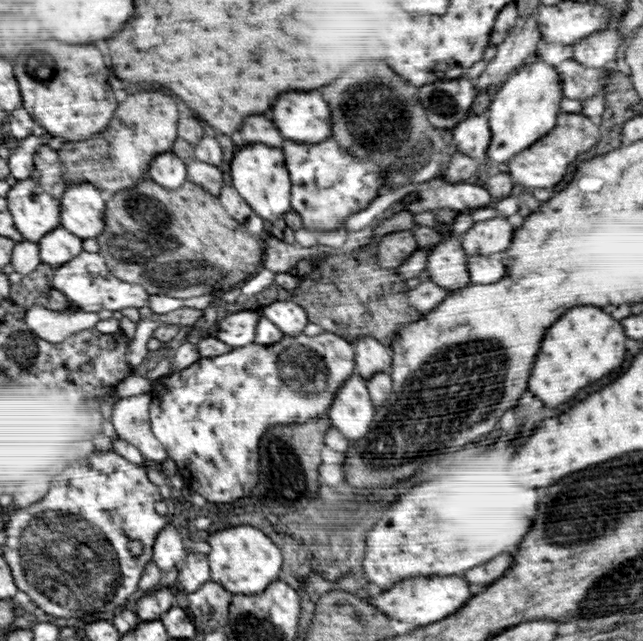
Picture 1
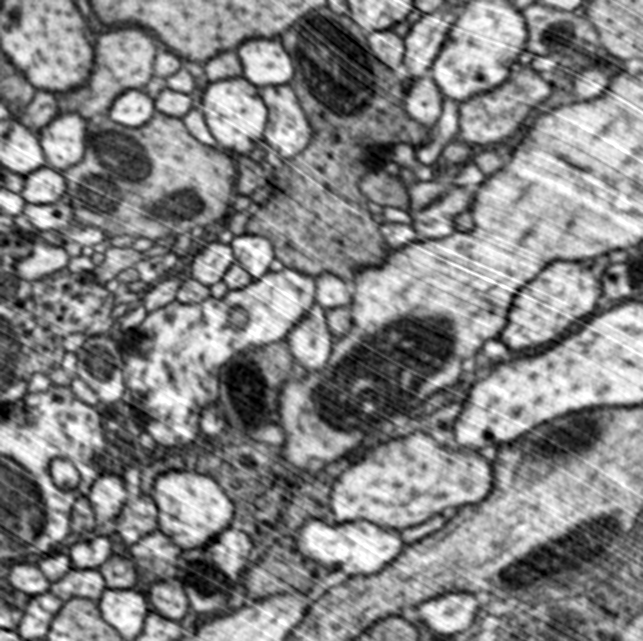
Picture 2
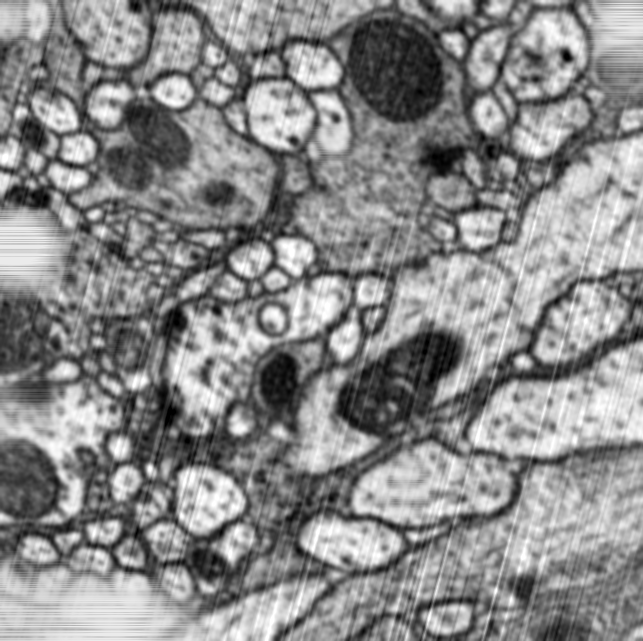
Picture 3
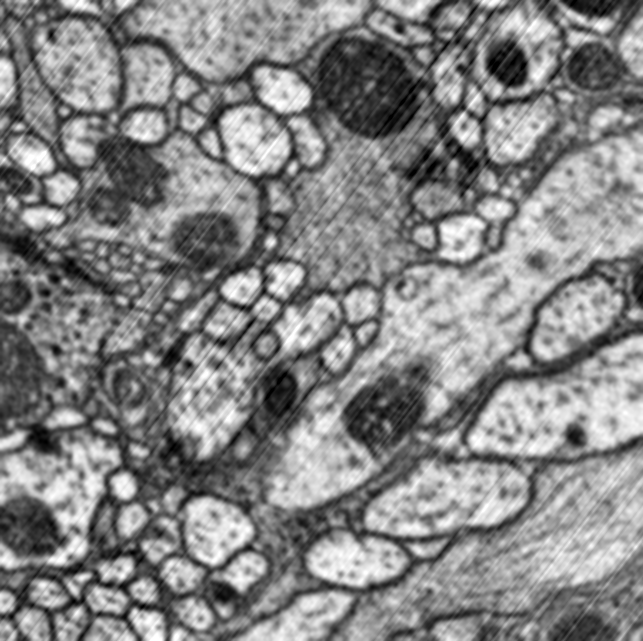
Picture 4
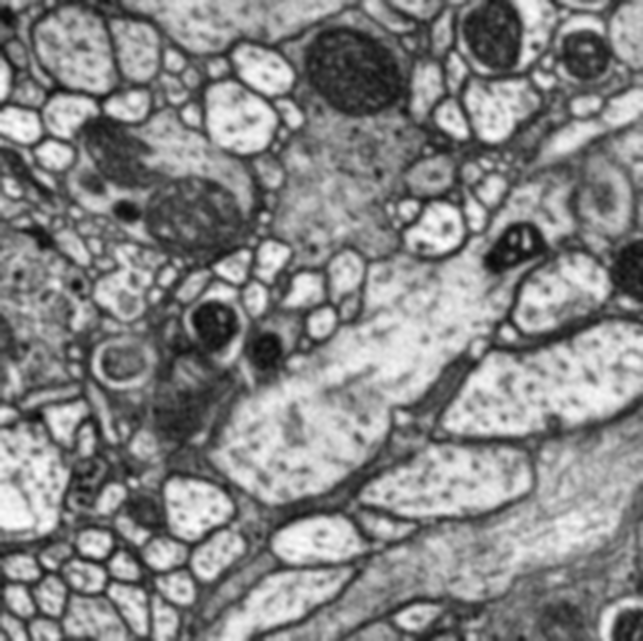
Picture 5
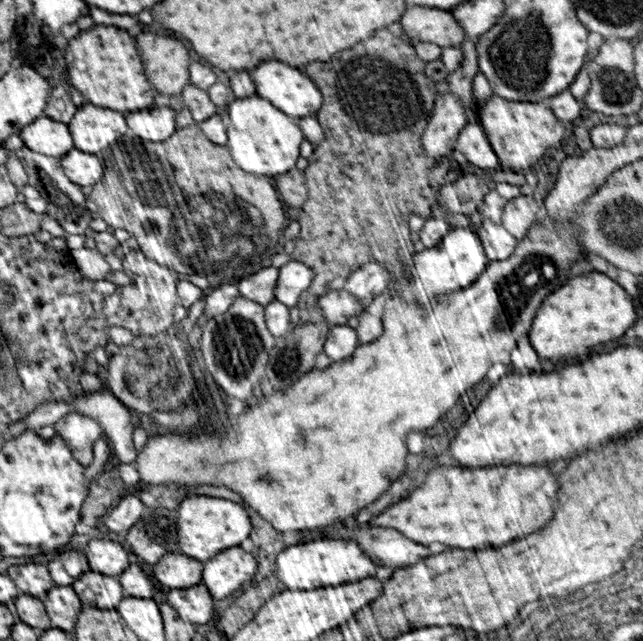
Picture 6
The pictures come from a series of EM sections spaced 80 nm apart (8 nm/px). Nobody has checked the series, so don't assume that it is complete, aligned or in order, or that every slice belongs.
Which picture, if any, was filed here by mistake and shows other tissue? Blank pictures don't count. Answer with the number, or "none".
none

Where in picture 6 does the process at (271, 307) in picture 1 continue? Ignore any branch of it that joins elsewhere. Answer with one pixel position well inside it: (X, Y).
(294, 279)

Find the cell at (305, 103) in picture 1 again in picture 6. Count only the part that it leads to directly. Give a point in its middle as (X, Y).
(296, 94)

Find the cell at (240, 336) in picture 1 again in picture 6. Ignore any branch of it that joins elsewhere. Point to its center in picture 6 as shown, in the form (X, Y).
(260, 287)

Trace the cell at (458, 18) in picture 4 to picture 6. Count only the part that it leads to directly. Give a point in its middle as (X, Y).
(422, 24)

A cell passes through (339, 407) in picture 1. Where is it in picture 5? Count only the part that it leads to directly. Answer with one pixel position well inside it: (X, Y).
(320, 323)

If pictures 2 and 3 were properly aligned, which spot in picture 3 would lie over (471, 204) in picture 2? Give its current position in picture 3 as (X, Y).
(516, 214)

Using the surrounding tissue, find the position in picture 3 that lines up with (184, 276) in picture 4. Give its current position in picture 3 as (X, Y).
(197, 244)

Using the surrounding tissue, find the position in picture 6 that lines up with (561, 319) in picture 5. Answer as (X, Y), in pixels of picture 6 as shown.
(582, 348)

